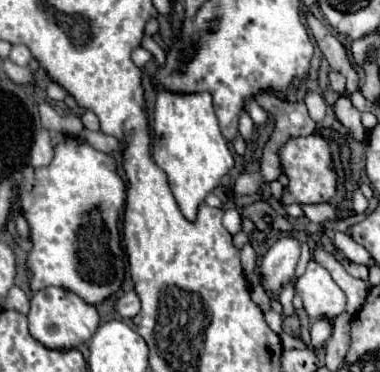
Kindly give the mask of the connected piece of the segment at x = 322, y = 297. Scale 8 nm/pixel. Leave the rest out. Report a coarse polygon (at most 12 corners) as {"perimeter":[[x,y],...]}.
{"perimeter":[[317,261],[297,281],[311,319],[333,321],[345,293]]}

